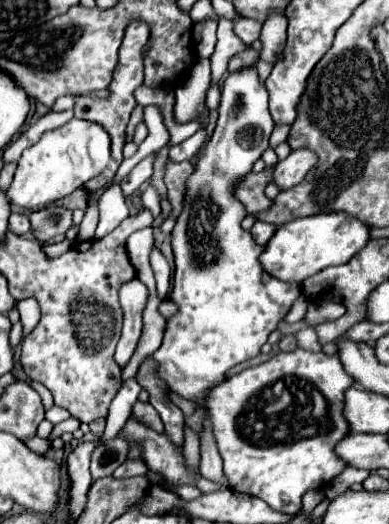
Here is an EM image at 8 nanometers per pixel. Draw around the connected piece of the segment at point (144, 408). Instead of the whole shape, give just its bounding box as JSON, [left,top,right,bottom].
[133,401,163,433]

